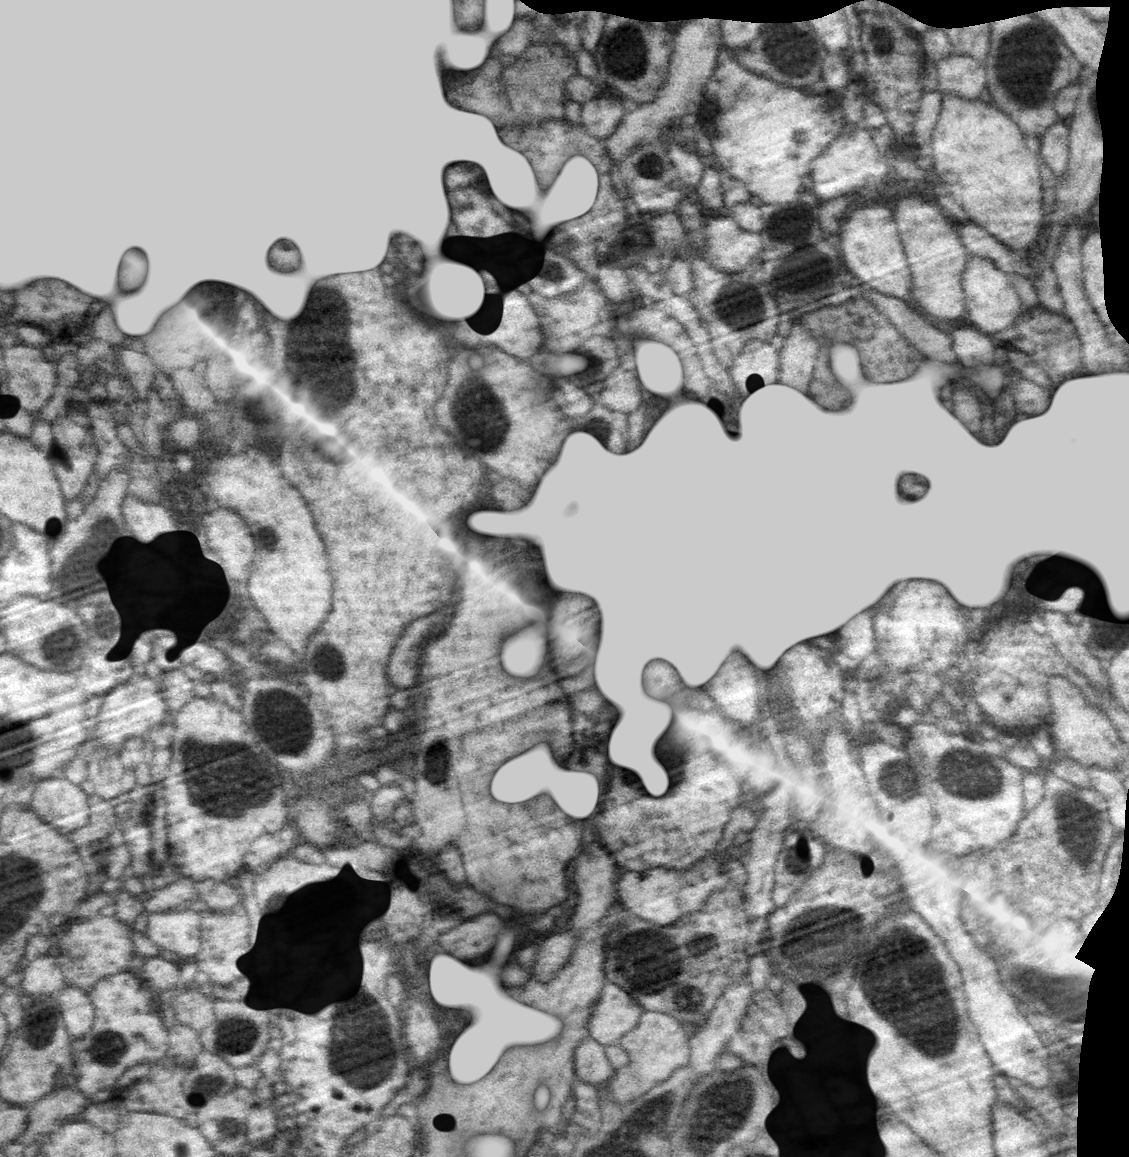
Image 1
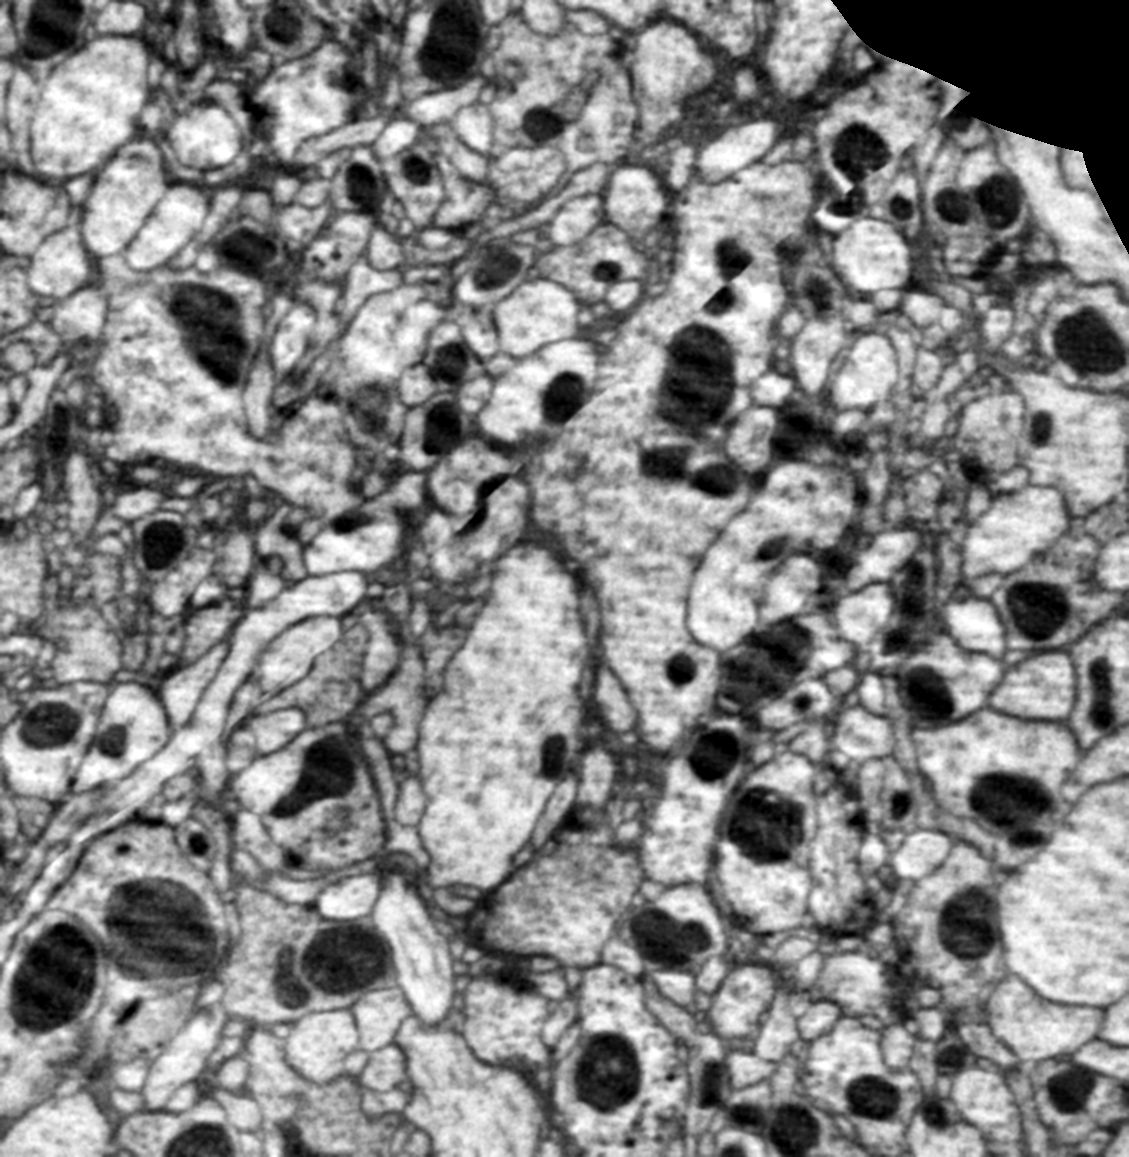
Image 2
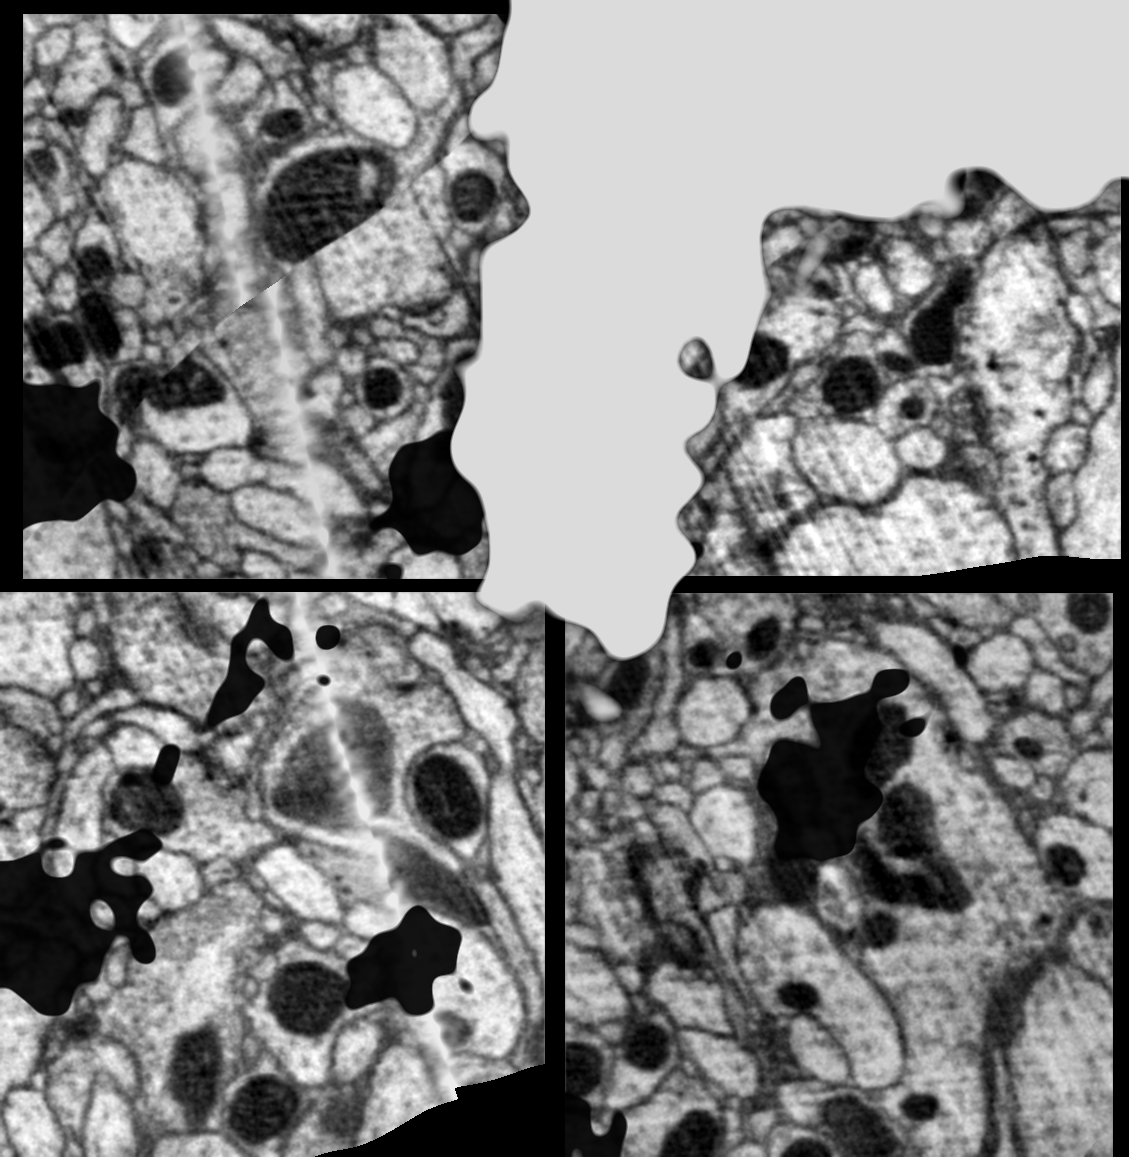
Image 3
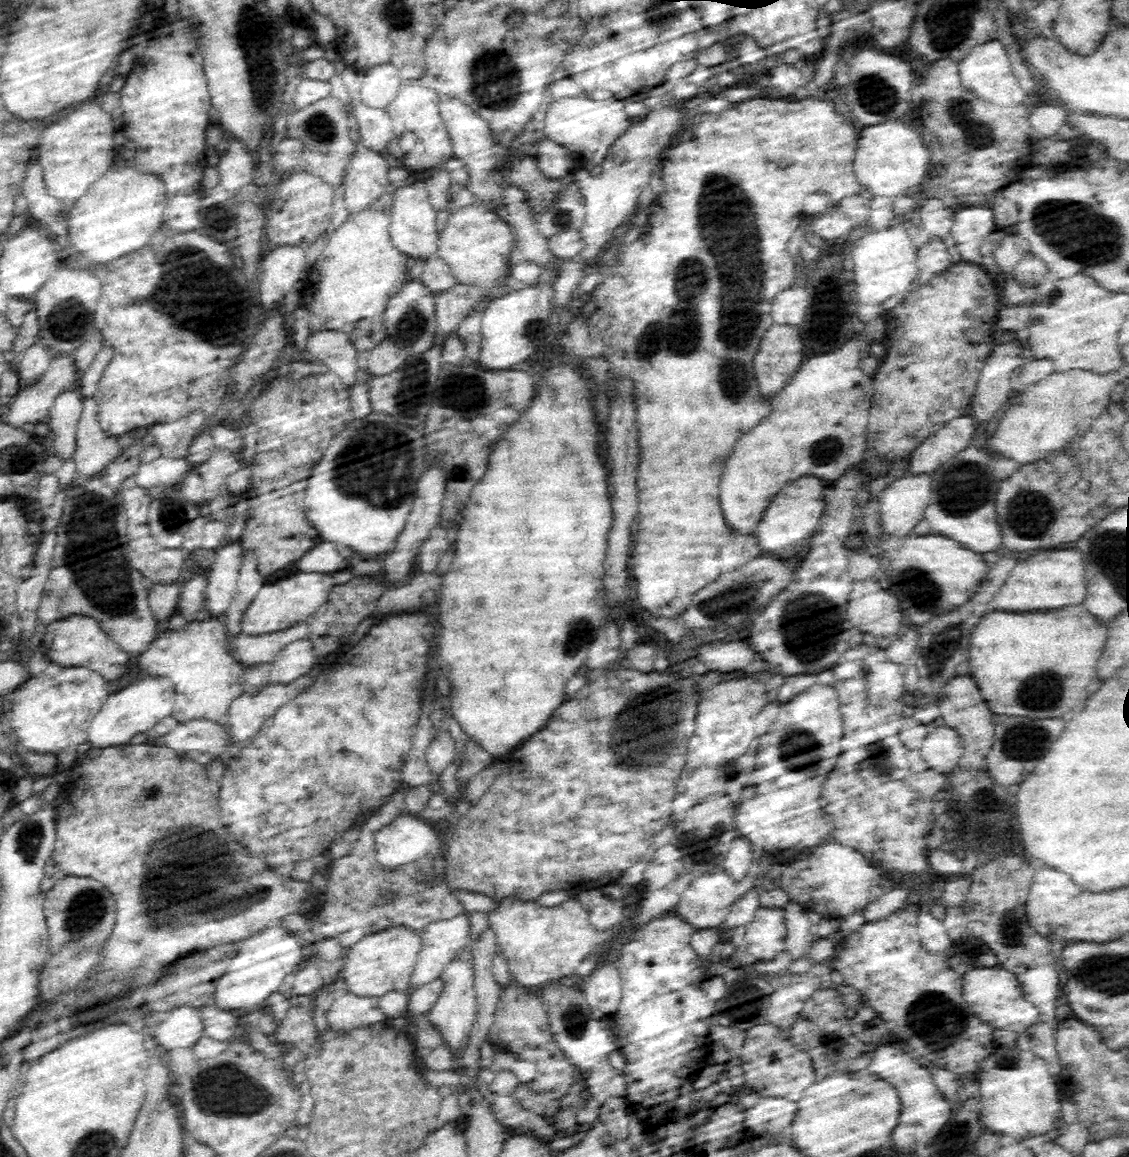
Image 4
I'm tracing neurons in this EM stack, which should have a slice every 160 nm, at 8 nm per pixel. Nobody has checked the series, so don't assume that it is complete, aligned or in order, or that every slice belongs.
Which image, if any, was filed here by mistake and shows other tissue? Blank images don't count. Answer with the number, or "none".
none

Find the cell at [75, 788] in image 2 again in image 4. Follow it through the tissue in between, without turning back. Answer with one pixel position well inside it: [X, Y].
[132, 711]

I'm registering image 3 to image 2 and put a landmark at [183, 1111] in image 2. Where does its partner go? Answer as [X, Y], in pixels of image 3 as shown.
[320, 953]

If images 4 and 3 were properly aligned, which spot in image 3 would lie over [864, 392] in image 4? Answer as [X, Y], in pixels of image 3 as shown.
[744, 940]

